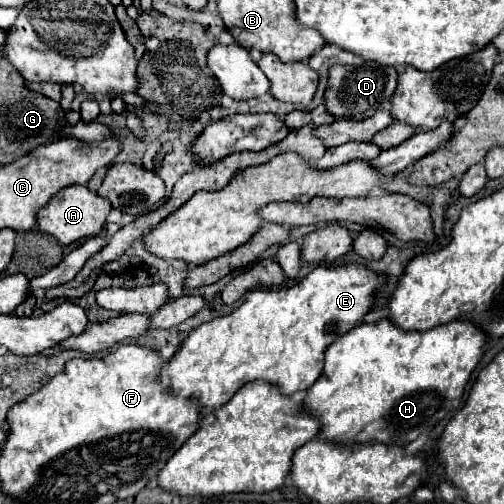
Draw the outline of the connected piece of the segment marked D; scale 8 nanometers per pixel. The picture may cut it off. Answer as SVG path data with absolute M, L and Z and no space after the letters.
M370 60L362 66L330 66L324 102L328 114L332 114L336 120L364 120L374 116L376 112L388 110L394 90L396 70L390 66L378 66Z

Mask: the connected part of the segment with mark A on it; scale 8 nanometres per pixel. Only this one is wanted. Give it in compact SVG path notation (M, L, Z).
M68 186L60 190L56 196L52 196L52 200L42 210L38 210L36 224L40 230L54 236L58 242L72 244L80 238L90 238L98 234L104 228L110 210L112 206L108 206L108 200L100 198L96 192L90 192L86 186Z

